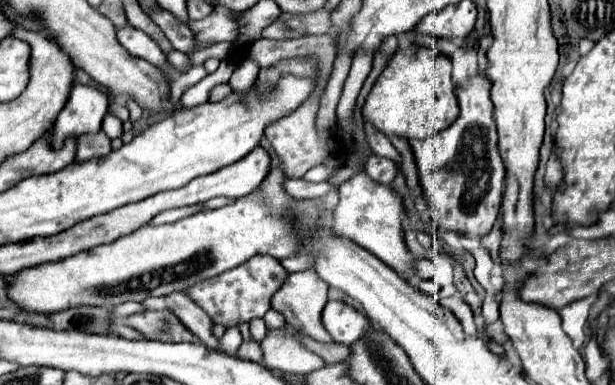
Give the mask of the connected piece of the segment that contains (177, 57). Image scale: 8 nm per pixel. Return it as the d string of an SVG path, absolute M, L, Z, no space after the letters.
M172 49L172 51L168 53L168 61L170 61L174 67L182 69L182 71L186 71L186 69L188 69L188 57L186 57L182 51Z

